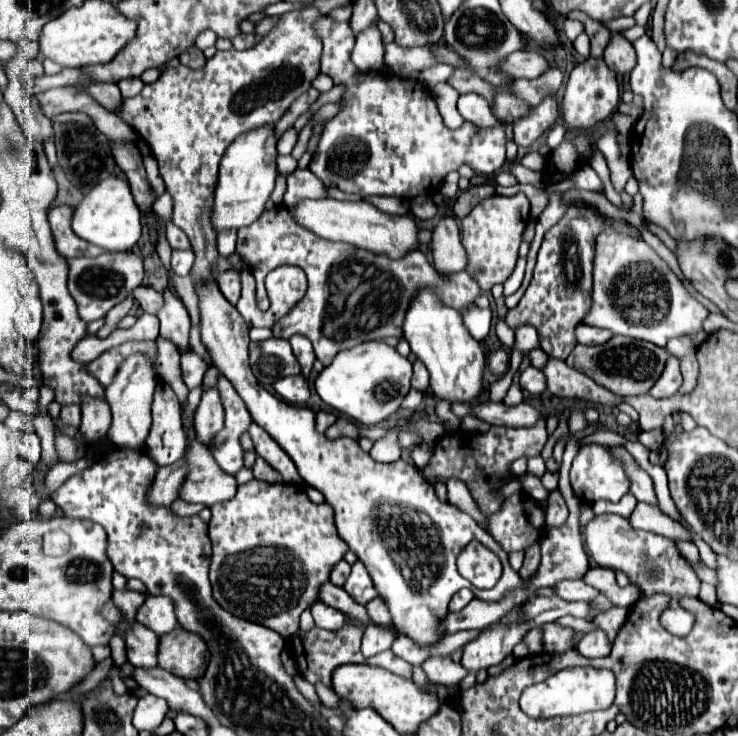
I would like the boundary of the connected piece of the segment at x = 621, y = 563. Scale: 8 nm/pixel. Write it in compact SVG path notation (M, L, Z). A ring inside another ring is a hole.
M612 513L596 515L584 527L584 539L590 551L590 557L602 567L610 567L626 573L630 583L640 589L640 597L658 595L658 593L670 595L672 601L678 601L682 597L698 597L700 579L692 569L692 565L678 551L672 539L666 539L652 531L634 529L628 523L628 519Z

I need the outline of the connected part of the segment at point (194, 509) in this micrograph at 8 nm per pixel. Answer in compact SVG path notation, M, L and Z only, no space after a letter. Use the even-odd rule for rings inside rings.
M176 499L174 503L172 503L172 511L176 513L176 515L180 515L180 517L188 517L188 515L196 515L196 513L200 513L204 507L202 507L202 503L182 503L182 499Z

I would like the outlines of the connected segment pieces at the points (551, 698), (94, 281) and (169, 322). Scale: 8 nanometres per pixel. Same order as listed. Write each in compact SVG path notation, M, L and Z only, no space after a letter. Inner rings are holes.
M573 667L562 669L550 679L530 685L520 699L520 707L530 717L578 715L580 709L606 709L614 703L614 673L610 669ZM572 675L576 681L572 681Z
M104 253L98 257L74 257L68 259L70 265L70 279L68 289L78 305L78 313L84 321L96 321L102 319L114 305L124 301L140 283L144 277L142 257L134 253Z
M164 291L164 307L158 311L158 319L160 319L160 337L170 339L184 353L190 351L188 345L190 315L180 297L174 295L172 291Z

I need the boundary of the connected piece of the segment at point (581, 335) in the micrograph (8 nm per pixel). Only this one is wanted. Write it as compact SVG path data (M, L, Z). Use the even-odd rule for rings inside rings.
M578 325L576 331L578 331L576 337L582 345L602 345L614 337L612 331L606 331L600 327L590 327L590 325Z

